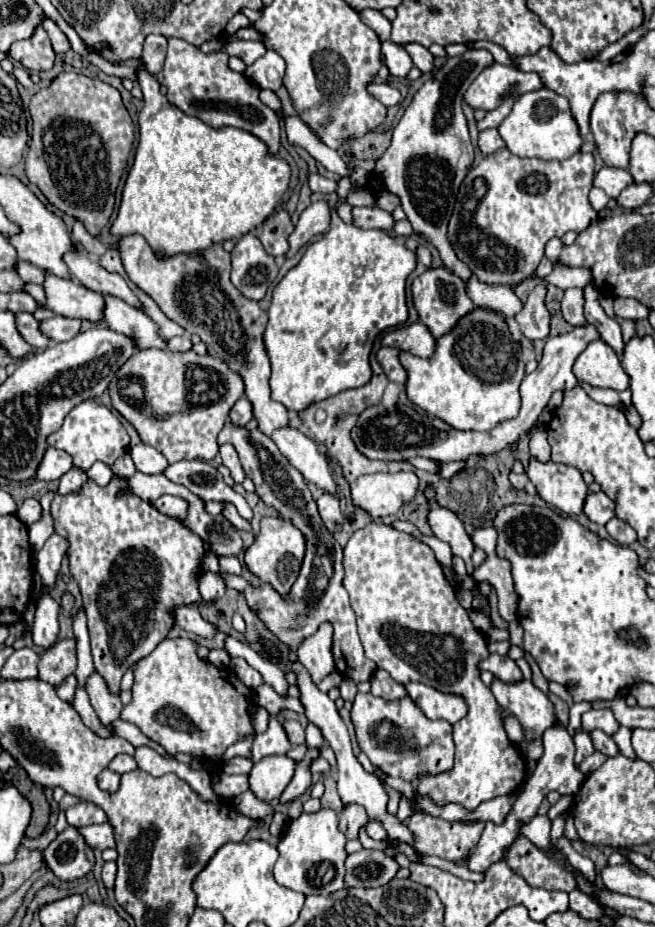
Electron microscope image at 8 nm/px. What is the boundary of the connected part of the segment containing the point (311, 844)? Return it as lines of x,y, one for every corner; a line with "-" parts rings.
319,810
315,814
301,814
297,820
291,820
279,840
279,858
275,864
275,880
281,886
311,894
333,894
345,888
345,844
347,838
337,828
339,818
333,810

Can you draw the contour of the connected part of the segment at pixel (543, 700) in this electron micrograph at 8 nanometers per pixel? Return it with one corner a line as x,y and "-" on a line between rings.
493,680
491,692
497,700
497,704
513,714
523,730
525,730
525,740
527,740
527,758
529,760
539,760
543,754
543,732
551,726
555,726
555,708
549,702
549,698
533,686
529,680
521,680
517,684
507,686
507,696
505,698
505,684
501,680

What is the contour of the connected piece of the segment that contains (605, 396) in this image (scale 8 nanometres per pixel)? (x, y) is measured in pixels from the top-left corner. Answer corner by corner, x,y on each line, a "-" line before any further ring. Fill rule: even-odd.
579,380
579,386
597,402
601,404
609,404
609,406
623,406
627,408
631,404
631,392
625,390
625,392
617,392
617,390
605,390
605,388
595,388
595,386
589,386
585,382

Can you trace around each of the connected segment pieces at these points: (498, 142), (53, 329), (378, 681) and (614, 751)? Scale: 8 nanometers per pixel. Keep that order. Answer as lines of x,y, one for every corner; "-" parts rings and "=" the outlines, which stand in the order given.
487,128
487,130
481,130
479,132
479,150
483,152
483,156
487,154
493,154
495,150
503,148
503,138
499,136
497,128
=
53,316
39,324
39,330
51,342
67,342
79,334
79,328
81,328
81,320
71,320
71,318
63,318
63,316
=
377,670
369,682
371,682
371,694
383,700
401,700
405,696
405,688
399,686
395,680
391,680
391,676
387,676
387,672
383,670
=
595,730
595,732
589,732
589,736
591,736
591,742
593,742
595,750
599,750
599,752
603,752
603,754
607,754
607,756
617,756
617,754
619,754
617,744
615,744
615,742
611,740
611,736
607,736
605,732

